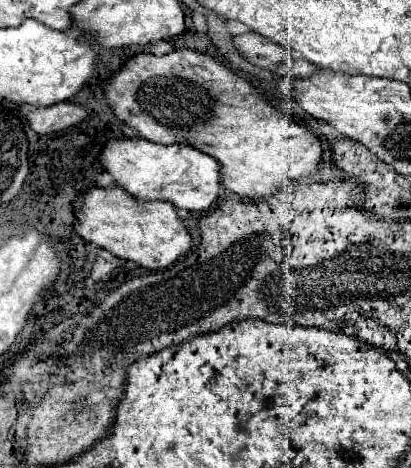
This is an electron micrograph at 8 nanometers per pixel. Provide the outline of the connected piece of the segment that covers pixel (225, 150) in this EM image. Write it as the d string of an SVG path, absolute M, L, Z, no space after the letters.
M175 50L165 56L137 54L103 86L115 118L159 144L189 144L219 162L223 188L251 200L275 194L285 180L319 170L321 142L273 108L247 80L209 54Z

